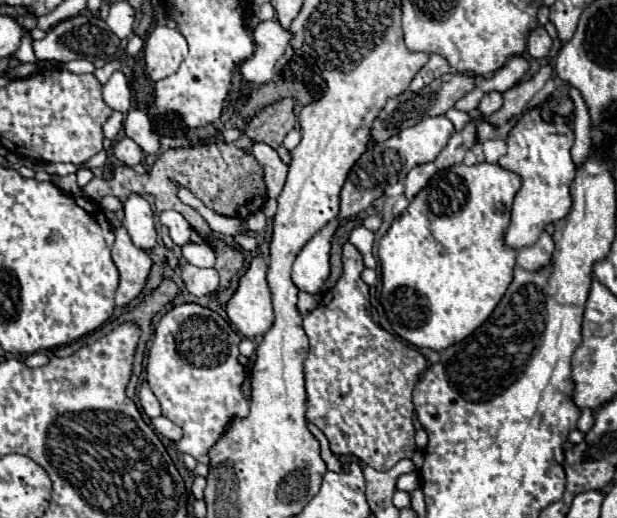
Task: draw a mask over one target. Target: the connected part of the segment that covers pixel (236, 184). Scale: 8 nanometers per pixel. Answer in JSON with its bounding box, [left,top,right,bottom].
[96,140,266,290]

